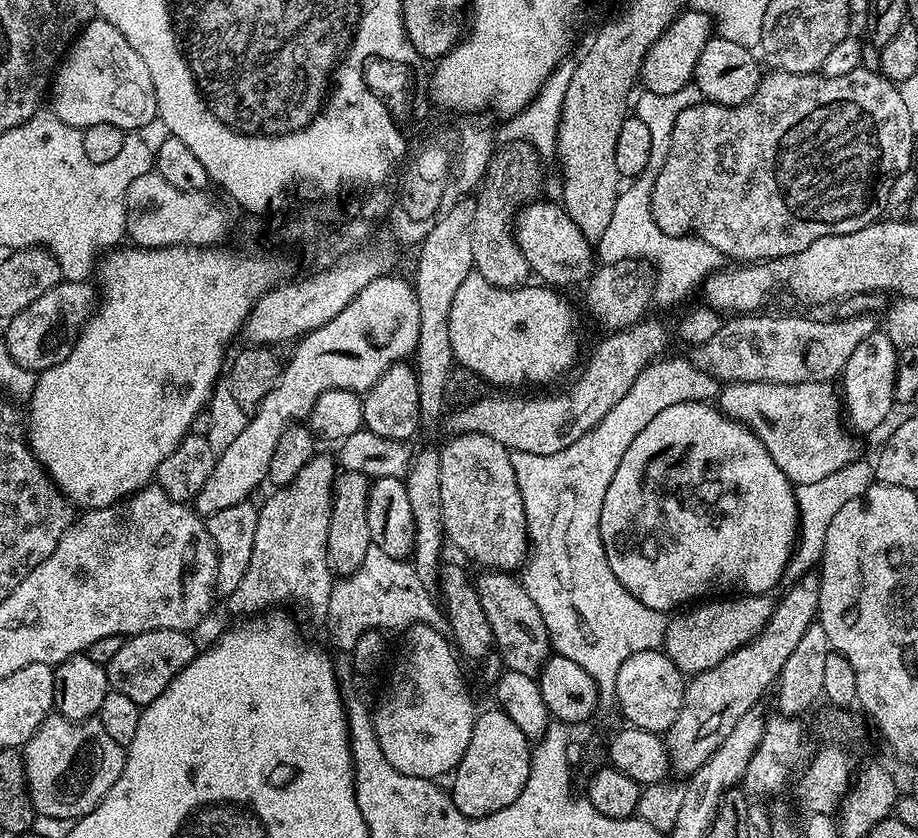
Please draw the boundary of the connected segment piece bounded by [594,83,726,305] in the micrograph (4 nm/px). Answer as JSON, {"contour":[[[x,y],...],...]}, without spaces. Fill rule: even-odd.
{"contour":[[[690,83],[678,94],[654,94],[644,92],[634,100],[634,114],[646,122],[652,135],[650,142],[650,162],[643,174],[635,177],[632,184],[621,191],[614,202],[614,215],[610,217],[610,226],[606,226],[600,240],[595,241],[594,252],[600,264],[613,264],[623,260],[642,260],[654,266],[656,286],[654,300],[660,304],[676,304],[684,300],[692,291],[699,289],[713,272],[725,267],[726,258],[710,242],[694,235],[675,236],[666,234],[652,213],[652,187],[656,181],[656,169],[666,162],[672,145],[672,135],[678,114],[690,106],[701,103],[702,97],[695,83]]]}

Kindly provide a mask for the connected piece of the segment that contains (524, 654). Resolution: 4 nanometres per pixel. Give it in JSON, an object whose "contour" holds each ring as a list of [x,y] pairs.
{"contour":[[[484,570],[479,574],[481,576],[477,575],[474,580],[478,598],[482,602],[482,610],[486,610],[494,648],[500,652],[505,669],[536,676],[550,655],[550,645],[546,622],[542,622],[542,614],[538,606],[534,606],[534,598],[526,594],[523,583],[513,573]]]}

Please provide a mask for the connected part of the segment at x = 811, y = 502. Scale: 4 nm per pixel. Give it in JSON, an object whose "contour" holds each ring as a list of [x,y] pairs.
{"contour":[[[857,458],[852,463],[842,466],[842,470],[834,470],[832,474],[826,474],[819,482],[806,482],[795,489],[796,515],[798,517],[798,543],[790,559],[788,559],[787,571],[808,574],[819,565],[820,558],[824,554],[824,539],[830,522],[834,522],[834,514],[846,506],[854,498],[858,498],[874,482],[874,468],[863,458]]]}

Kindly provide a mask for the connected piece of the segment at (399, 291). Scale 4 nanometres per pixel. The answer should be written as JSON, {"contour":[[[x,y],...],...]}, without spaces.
{"contour":[[[389,274],[370,281],[360,293],[353,298],[338,314],[338,318],[330,318],[326,326],[316,328],[309,332],[295,345],[288,364],[283,365],[280,379],[276,381],[270,394],[262,398],[260,407],[251,413],[248,418],[246,430],[234,438],[231,446],[218,453],[214,470],[210,470],[210,478],[206,478],[206,486],[196,495],[194,507],[201,517],[207,518],[218,514],[218,510],[226,510],[229,506],[238,506],[238,502],[248,500],[251,492],[261,483],[267,481],[270,470],[270,458],[274,458],[274,446],[282,430],[288,428],[293,422],[304,422],[309,419],[311,408],[324,391],[342,389],[359,394],[366,394],[382,378],[382,374],[391,364],[399,363],[411,357],[416,351],[418,342],[418,302],[416,289],[397,274]]]}

